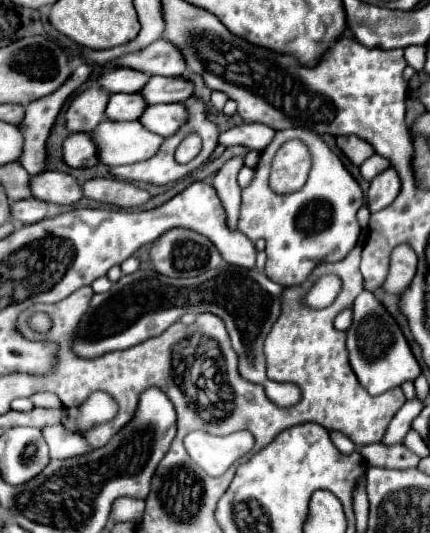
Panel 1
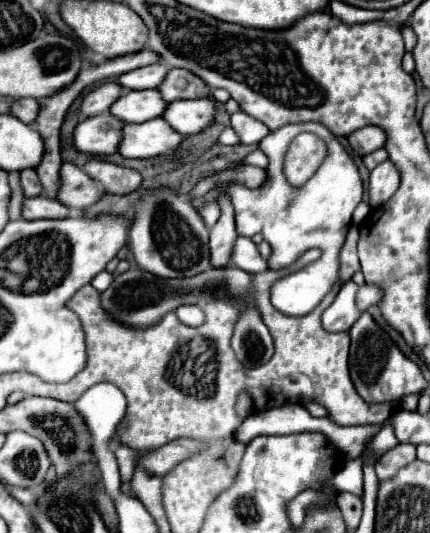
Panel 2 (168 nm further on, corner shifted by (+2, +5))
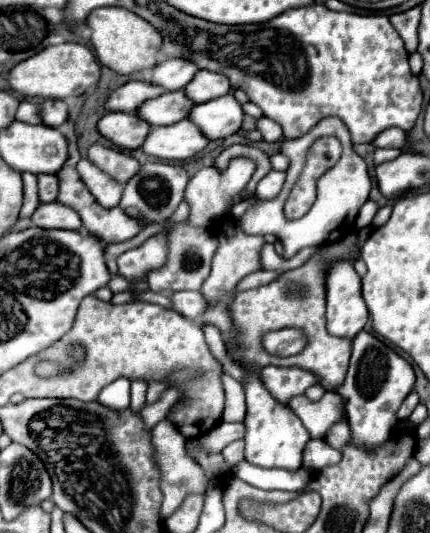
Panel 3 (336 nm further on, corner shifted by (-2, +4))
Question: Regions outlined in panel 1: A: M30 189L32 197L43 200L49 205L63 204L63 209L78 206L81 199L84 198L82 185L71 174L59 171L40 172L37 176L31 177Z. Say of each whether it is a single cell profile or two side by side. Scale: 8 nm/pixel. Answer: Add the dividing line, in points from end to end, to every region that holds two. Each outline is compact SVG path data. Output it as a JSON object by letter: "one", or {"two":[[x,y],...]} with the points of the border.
{"A":"one"}

